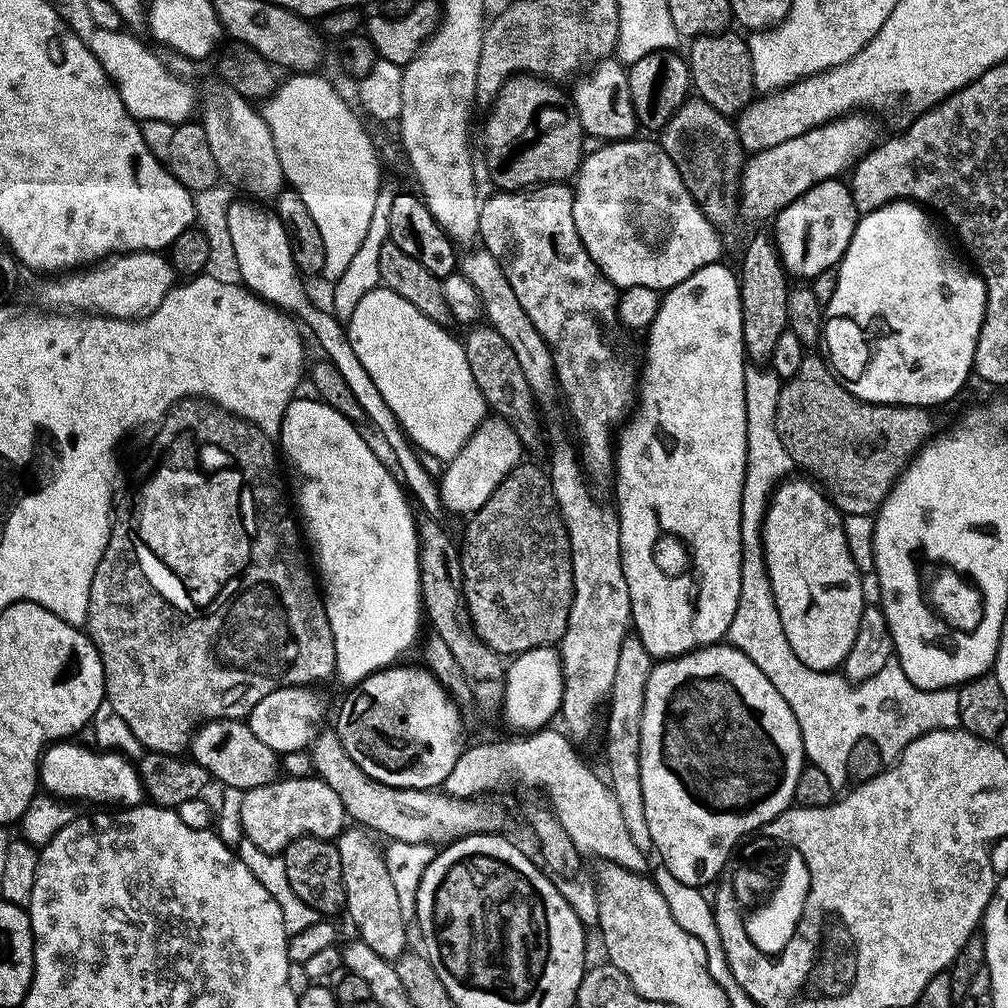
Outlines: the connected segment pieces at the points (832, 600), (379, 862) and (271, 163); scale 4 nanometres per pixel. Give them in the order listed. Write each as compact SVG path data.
M788 478L771 493L770 503L764 514L764 561L768 567L768 581L772 587L772 597L786 634L790 650L810 670L830 672L844 663L850 646L858 634L858 622L862 619L865 577L858 570L854 558L850 558L850 546L846 544L844 516L839 508L828 499L823 488L811 479L792 480Z
M348 826L336 837L334 843L338 850L338 858L342 858L342 886L346 886L346 916L352 919L352 924L360 928L359 939L374 950L374 954L382 954L382 958L395 961L409 947L406 923L402 920L402 911L399 910L397 891L390 880L390 872L384 861L384 852L381 845L376 845L377 837L363 826Z
M225 84L219 87L218 91L209 94L200 123L206 131L220 175L226 184L242 188L246 193L256 195L253 197L257 199L273 199L283 191L286 184L273 134L263 115L253 109L255 107L251 101Z

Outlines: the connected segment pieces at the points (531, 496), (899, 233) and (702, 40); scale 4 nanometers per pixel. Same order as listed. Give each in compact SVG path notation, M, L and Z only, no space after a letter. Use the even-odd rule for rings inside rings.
M521 462L516 465L511 473L497 486L485 505L467 517L468 525L464 528L464 544L459 545L460 569L464 575L464 603L470 621L470 627L476 636L490 646L490 650L500 653L505 658L511 658L531 648L547 648L559 645L560 640L566 634L566 626L570 618L570 606L574 594L574 574L572 573L572 555L570 554L570 538L564 525L564 519L560 516L560 507L556 505L556 499L552 493L552 481L549 473L544 472L536 464Z
M893 200L875 208L872 212L865 212L856 221L856 229L850 238L850 246L846 254L840 259L837 274L837 288L826 307L826 319L823 321L823 347L828 347L826 359L836 374L837 380L854 394L854 398L865 400L871 404L909 404L919 408L931 409L932 404L944 404L952 400L960 392L960 387L973 375L974 350L978 346L978 334L982 330L986 298L988 291L984 279L975 271L964 273L958 261L952 257L946 241L940 237L938 229L932 225L933 217L921 205L911 200Z
M732 30L716 32L712 35L698 36L687 46L686 59L692 71L692 88L699 99L710 102L729 118L739 117L740 113L752 103L756 87L754 70L750 66L750 50L743 35L735 36Z

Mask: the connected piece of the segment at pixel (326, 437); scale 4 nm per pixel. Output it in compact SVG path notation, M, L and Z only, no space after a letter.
M319 398L300 399L293 399L286 410L280 427L278 448L283 455L284 452L288 455L292 472L300 479L296 484L294 504L298 512L300 507L299 515L307 539L309 536L316 547L314 564L322 581L326 618L334 634L335 675L340 676L342 683L352 686L364 680L371 672L393 667L399 661L396 659L406 655L416 644L420 620L422 624L420 538L416 534L418 520L415 515L412 517L414 508L401 481L391 467L388 469L376 457L375 450L356 429L359 427Z

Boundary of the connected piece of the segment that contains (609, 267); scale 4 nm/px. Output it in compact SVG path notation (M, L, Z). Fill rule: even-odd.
M636 139L605 143L605 148L592 153L589 151L583 157L574 177L574 224L578 226L578 234L590 258L594 258L598 270L602 270L604 277L617 289L646 286L667 290L690 278L690 274L702 270L702 266L721 259L721 233L706 218L706 214L702 214L695 198L682 182L674 162L659 143Z

